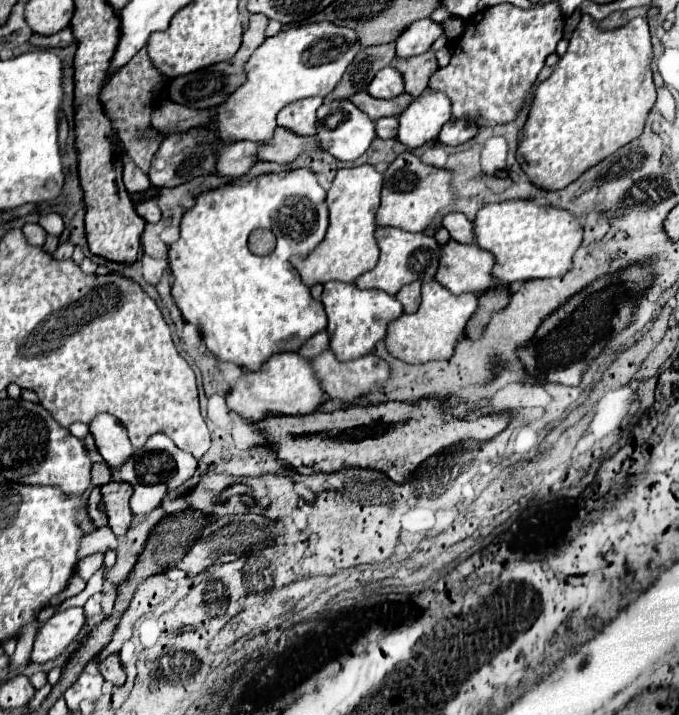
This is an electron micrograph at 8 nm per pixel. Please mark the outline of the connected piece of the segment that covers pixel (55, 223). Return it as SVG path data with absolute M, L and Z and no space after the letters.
M50 213L50 215L42 215L38 219L38 223L50 233L50 235L60 235L62 229L64 229L64 221L58 213Z

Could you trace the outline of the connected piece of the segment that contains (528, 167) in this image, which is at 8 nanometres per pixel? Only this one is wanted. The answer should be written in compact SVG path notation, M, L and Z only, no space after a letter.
M582 15L564 57L558 61L554 73L540 83L524 125L524 133L518 137L522 167L534 185L544 189L564 189L588 167L600 163L642 133L648 111L656 101L656 87L650 69L652 59L654 51L646 19L636 17L624 27L604 31L594 25L590 15Z

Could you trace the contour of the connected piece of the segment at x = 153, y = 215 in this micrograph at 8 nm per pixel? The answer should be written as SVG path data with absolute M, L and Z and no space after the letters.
M152 199L140 203L140 205L136 207L136 211L138 211L138 215L140 215L146 223L158 223L158 219L160 219L160 207L158 207L158 203L152 201Z

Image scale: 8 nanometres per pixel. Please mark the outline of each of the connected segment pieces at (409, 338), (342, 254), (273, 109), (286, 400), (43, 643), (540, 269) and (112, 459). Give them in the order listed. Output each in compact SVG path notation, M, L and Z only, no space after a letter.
M430 279L422 285L422 303L414 315L398 317L386 333L386 347L388 351L406 361L406 363L428 363L438 359L450 359L454 355L454 347L458 339L464 335L464 327L478 309L478 295L476 293L462 293L452 295L446 287L442 287L436 279Z
M366 163L358 167L338 169L326 197L330 211L330 227L324 241L308 257L292 259L306 285L328 283L332 279L354 283L362 273L376 267L380 247L374 239L374 231L376 231L376 211L380 207L380 193L382 193L382 173L376 171L372 165Z
M330 21L290 27L274 37L268 37L246 63L246 83L216 107L218 119L214 129L224 141L270 141L278 127L278 111L282 111L288 103L316 95L326 97L332 93L360 49L362 45L352 29Z
M278 353L266 361L266 365L260 371L244 371L236 387L230 391L228 407L230 411L238 413L240 417L248 421L264 419L268 413L280 413L280 415L308 415L314 413L322 401L324 391L320 387L320 379L316 377L316 371L312 367L312 361L298 355L298 353Z
M70 607L50 617L36 635L30 661L34 663L54 661L78 637L84 623L86 623L84 607Z
M532 199L490 203L474 219L478 247L496 257L494 277L504 285L512 281L562 277L572 267L572 257L582 243L582 223L564 209L540 207Z
M110 413L96 415L94 421L90 423L90 433L94 435L96 447L102 459L110 465L110 469L122 467L122 463L126 463L126 459L134 455L134 447L128 439L128 431L114 415Z

